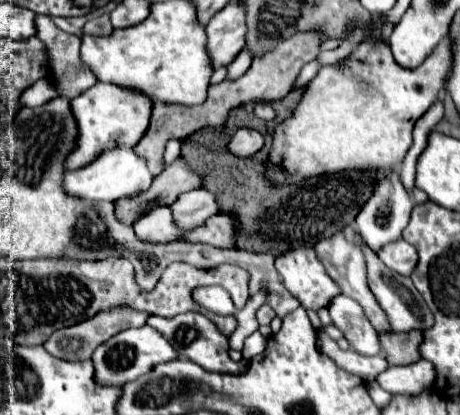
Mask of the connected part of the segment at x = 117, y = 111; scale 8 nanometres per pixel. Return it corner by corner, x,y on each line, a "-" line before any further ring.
95,83
91,89
81,93
77,99
71,99
71,113
77,123
77,141
75,149
65,157
65,171
75,171
89,165
107,149
117,147
135,147
135,143
145,133
149,125
149,111
153,103
145,99
145,95
135,95
133,91
125,91
113,85

